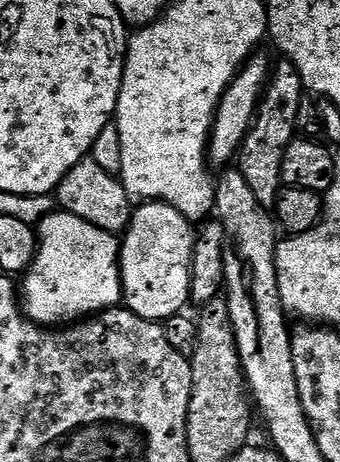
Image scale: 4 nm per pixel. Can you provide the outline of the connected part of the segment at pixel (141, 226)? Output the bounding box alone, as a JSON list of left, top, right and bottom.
[120,203,196,321]

